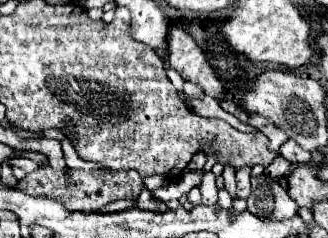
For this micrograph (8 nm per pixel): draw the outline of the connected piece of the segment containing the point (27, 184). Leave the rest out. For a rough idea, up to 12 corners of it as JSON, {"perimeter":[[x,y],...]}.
{"perimeter":[[50,164],[16,184],[68,212],[136,200],[142,176],[56,172]]}

